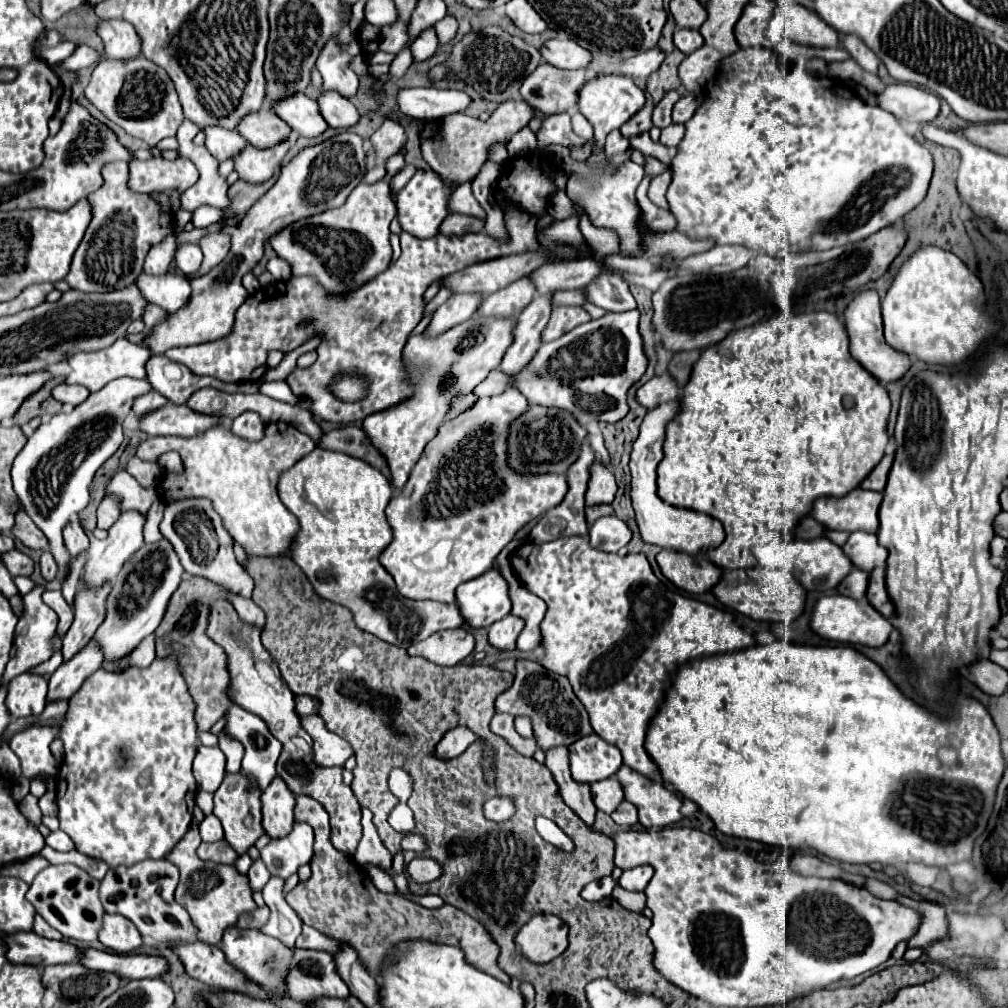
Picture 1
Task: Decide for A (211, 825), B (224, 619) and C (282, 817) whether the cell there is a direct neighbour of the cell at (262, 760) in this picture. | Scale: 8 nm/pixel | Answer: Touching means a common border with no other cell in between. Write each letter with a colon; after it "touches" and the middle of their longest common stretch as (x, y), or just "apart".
A: apart
B: touches (267, 728)
C: touches (268, 784)

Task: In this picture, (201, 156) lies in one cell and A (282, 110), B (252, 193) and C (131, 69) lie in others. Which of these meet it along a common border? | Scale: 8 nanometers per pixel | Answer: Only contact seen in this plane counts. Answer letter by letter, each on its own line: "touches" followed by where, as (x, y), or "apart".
A: apart
B: touches (229, 198)
C: touches (179, 127)

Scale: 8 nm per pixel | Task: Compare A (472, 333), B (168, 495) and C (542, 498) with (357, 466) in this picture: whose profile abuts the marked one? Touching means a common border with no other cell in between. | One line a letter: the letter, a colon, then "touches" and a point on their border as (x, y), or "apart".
A: touches (390, 484)
B: touches (283, 502)
C: touches (393, 577)

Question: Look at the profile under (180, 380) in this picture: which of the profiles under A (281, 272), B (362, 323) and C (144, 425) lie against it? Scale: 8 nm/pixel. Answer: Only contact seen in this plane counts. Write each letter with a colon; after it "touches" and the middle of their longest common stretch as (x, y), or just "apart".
A: apart
B: touches (206, 375)
C: touches (176, 404)

